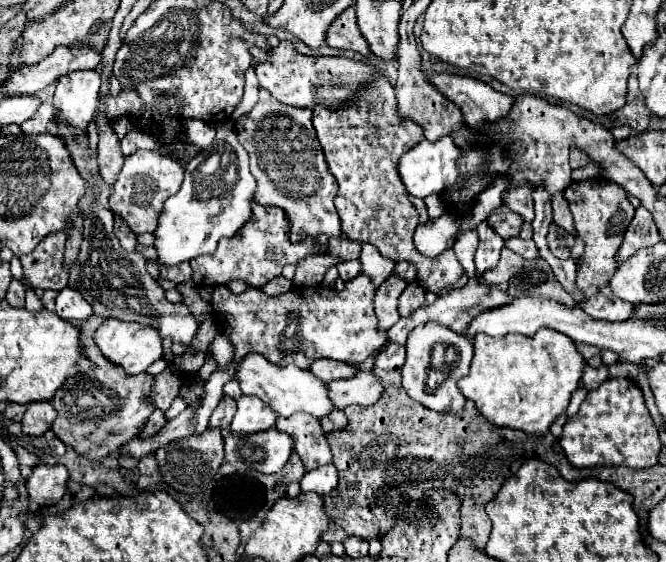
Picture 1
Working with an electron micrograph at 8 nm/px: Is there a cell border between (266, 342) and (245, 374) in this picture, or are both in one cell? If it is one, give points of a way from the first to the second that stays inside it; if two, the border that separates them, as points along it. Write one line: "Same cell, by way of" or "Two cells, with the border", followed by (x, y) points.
Two cells, with the border (237, 360), (247, 354), (257, 353), (262, 354), (269, 362), (277, 366), (283, 367), (292, 364), (299, 366), (303, 370), (309, 370)

